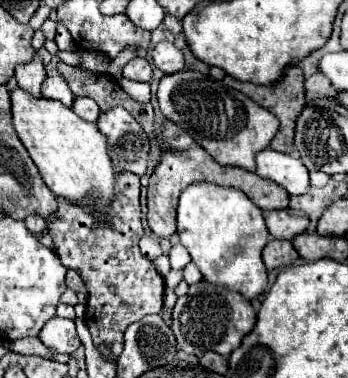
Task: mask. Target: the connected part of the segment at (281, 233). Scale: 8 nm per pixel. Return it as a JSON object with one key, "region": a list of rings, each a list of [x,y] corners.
{"region":[[[290,208],[274,210],[274,212],[268,212],[266,226],[268,226],[268,232],[272,234],[272,238],[292,240],[300,232],[306,232],[308,216],[302,214],[302,212],[290,210]]]}

